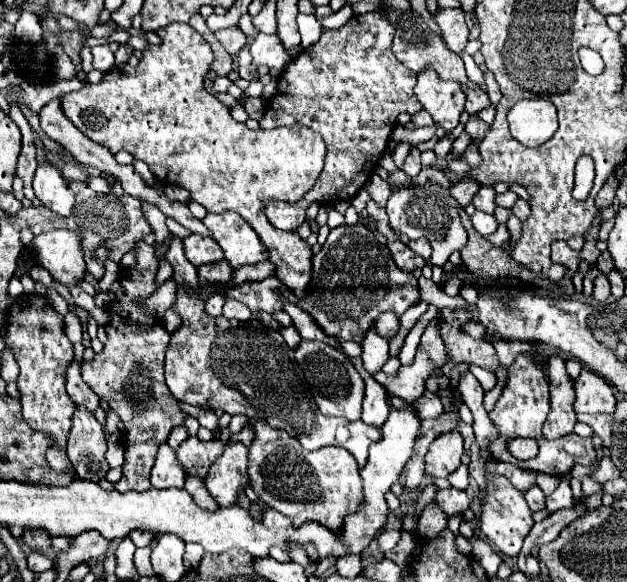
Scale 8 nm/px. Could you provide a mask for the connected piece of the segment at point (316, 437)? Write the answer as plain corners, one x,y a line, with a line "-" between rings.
185,289
177,291
171,309
183,317
183,325
171,335
165,359
165,381
177,401
211,411
221,409
229,415
245,415
251,421
267,421
299,439
309,451
325,445
345,447
357,459
359,467
365,465
367,449
381,439
381,429
363,421
349,423
343,417
319,413
311,389
295,363
293,349
287,349
287,343
277,331
255,319
241,323
211,317
205,311
205,303

